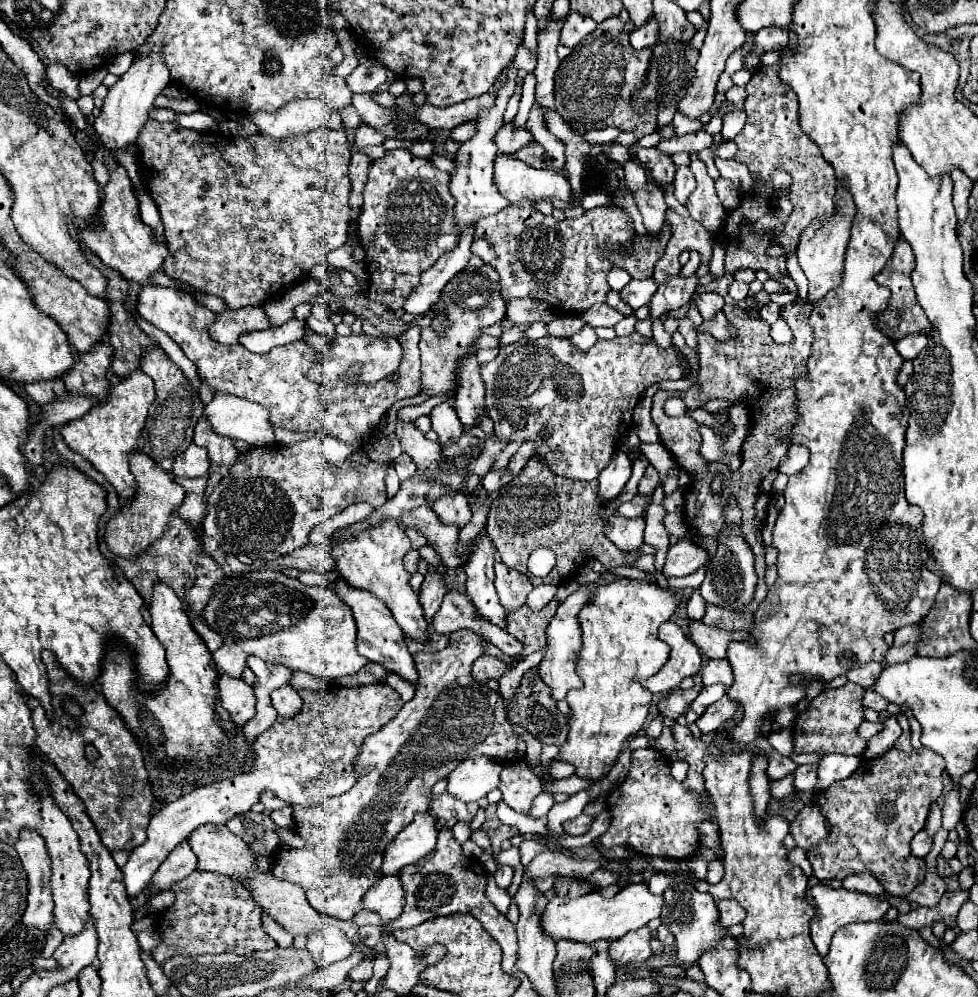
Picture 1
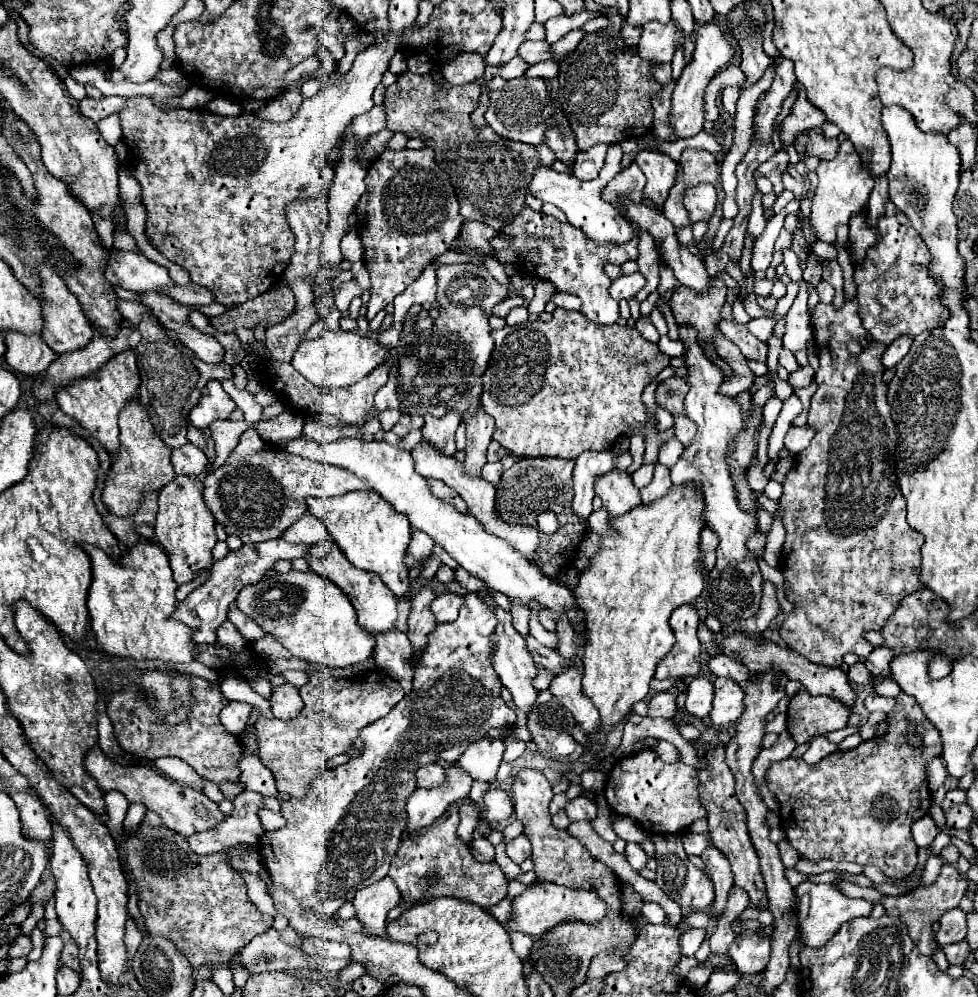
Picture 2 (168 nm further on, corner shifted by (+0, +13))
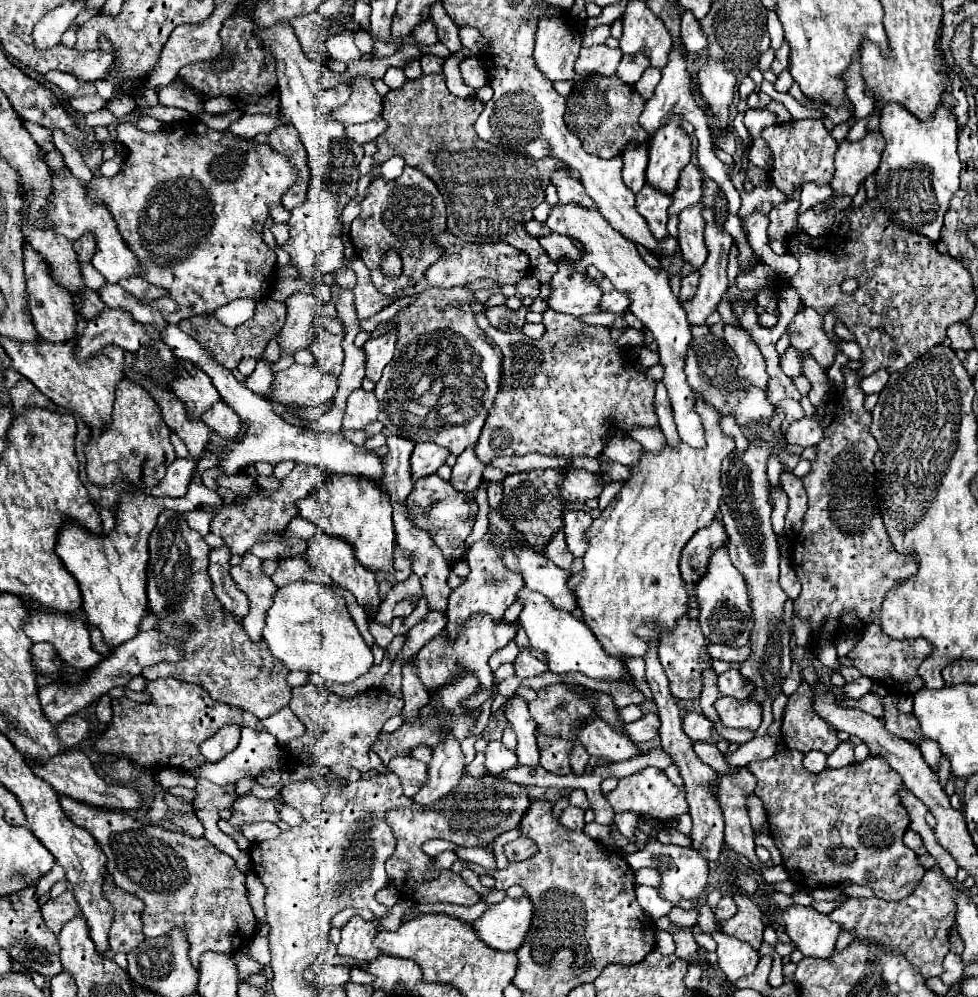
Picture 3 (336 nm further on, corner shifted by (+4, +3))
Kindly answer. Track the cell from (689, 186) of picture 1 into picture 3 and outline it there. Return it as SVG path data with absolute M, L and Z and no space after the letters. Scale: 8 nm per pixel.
M699 202L697 206L689 206L679 214L679 236L677 236L685 262L693 264L695 270L699 270L707 258L703 234L705 234L705 218L703 218L703 202Z

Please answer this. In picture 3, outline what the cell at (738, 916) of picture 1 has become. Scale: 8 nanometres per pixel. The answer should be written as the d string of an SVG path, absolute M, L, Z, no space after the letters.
M725 894L725 896L719 900L719 904L717 904L715 916L717 916L719 920L729 920L729 918L733 918L733 914L737 914L737 906L735 906L733 898L731 898L729 894Z

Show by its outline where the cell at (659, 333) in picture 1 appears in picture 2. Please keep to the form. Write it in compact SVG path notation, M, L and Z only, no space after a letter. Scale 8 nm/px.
M661 336L661 340L659 340L659 350L663 352L663 354L667 354L667 356L681 356L681 352L683 352L683 348L681 348L681 342L679 340L671 340L669 336Z

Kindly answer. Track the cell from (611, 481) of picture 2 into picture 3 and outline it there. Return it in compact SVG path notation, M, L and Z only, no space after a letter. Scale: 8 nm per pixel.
M569 468L567 476L565 476L565 482L561 486L561 498L567 500L567 502L585 504L591 498L599 498L605 484L609 484L609 482L599 478L597 474Z

